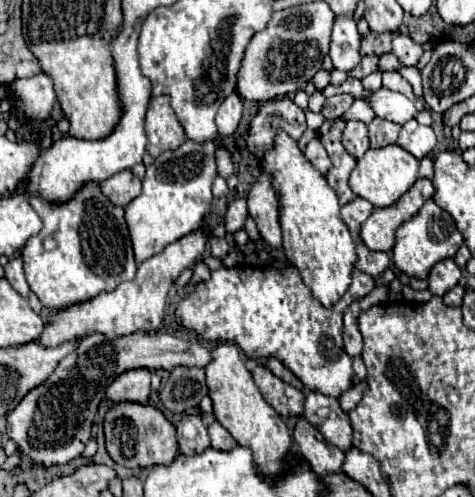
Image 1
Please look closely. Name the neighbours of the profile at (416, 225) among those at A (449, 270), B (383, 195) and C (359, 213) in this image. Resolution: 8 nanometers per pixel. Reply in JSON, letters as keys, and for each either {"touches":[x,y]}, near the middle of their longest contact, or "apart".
{"A":{"touches":[436,263]},"B":"apart","C":"apart"}

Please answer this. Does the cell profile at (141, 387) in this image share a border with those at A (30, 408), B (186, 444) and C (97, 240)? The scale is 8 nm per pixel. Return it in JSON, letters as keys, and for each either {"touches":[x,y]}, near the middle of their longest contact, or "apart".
{"A":{"touches":[123,373]},"B":"apart","C":"apart"}

